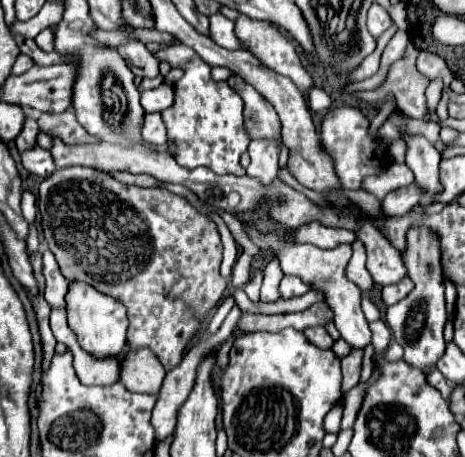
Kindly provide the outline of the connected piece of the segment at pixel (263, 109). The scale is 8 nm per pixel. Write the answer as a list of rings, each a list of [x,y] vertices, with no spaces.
[[[230,76],[230,88],[244,100],[244,126],[250,138],[280,138],[278,114],[274,106],[252,84],[240,76]]]

